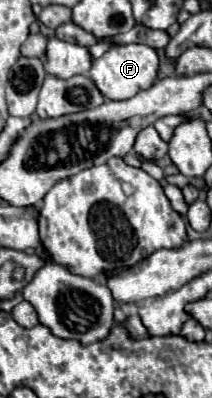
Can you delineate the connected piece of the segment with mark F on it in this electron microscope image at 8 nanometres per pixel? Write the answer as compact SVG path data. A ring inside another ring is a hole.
M119 44L107 50L101 58L93 60L89 78L95 82L99 92L109 98L109 100L127 100L133 98L139 90L149 88L159 70L159 56L153 48L143 46L143 44Z

